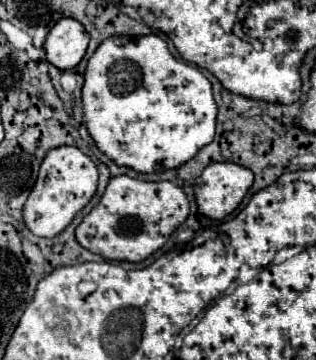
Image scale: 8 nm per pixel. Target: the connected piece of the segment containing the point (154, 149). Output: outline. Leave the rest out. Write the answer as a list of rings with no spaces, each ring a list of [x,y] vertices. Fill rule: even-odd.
[[[157,35],[105,39],[87,63],[81,100],[85,127],[97,147],[117,165],[131,167],[139,173],[179,167],[215,137],[217,105],[213,101],[209,79],[199,69],[177,61],[169,53],[167,43]]]

